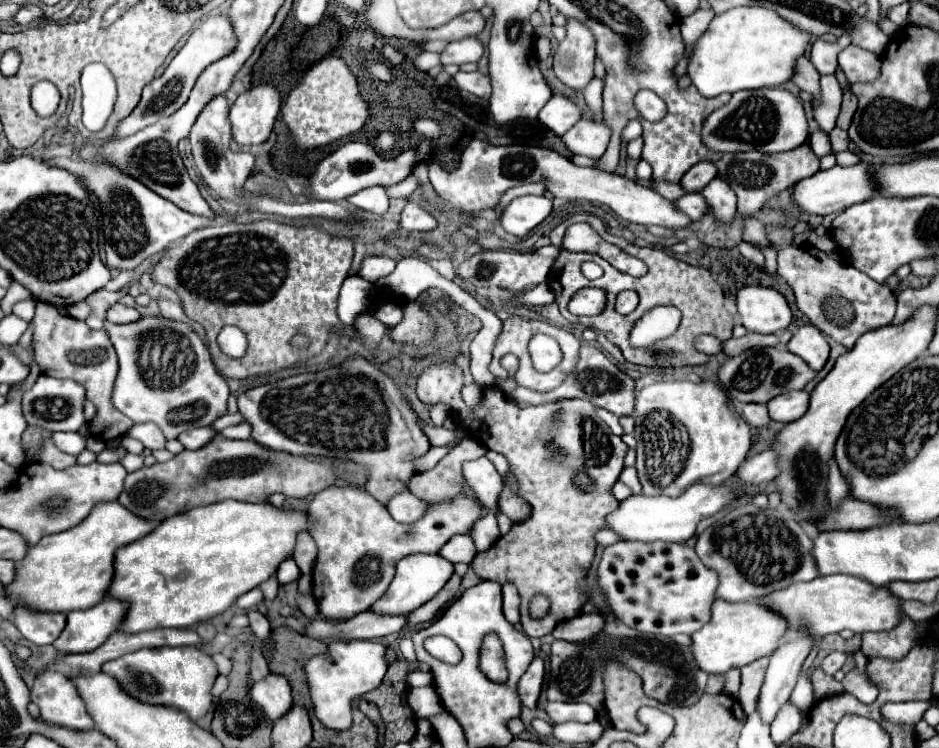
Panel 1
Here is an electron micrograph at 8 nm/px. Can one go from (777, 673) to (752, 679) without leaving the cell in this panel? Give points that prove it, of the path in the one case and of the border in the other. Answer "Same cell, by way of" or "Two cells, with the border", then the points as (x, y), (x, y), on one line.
Two cells, with the border (757, 711), (758, 697), (760, 696), (760, 689), (763, 685), (765, 674), (769, 665), (769, 656)

